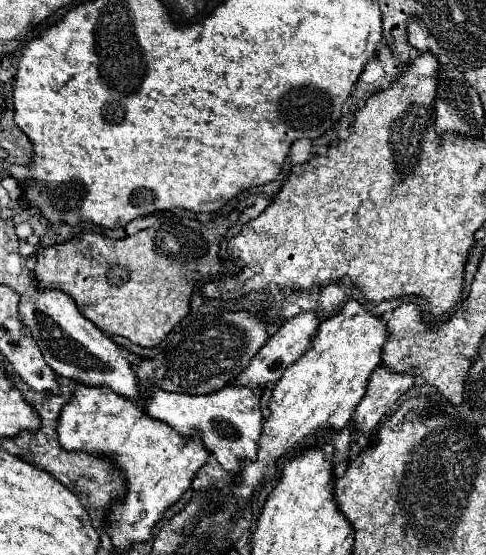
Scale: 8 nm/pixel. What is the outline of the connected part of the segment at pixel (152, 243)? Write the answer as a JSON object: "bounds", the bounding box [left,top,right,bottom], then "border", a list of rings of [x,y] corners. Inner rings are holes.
{"bounds":[34,207,242,347],"border":[[[242,207],[228,215],[214,215],[208,221],[170,217],[124,239],[110,239],[92,231],[80,231],[70,241],[44,247],[38,253],[34,273],[42,287],[60,287],[64,293],[68,293],[80,307],[82,315],[102,331],[110,335],[122,335],[140,347],[156,347],[188,315],[190,293],[196,281],[226,271],[218,249],[228,229],[238,221],[240,211]]]}

